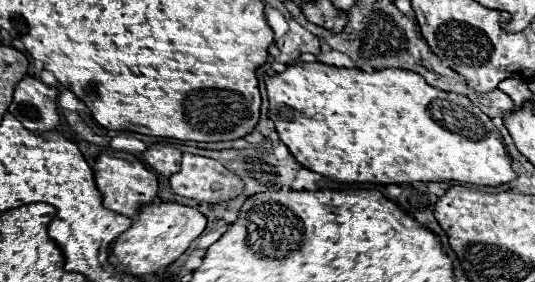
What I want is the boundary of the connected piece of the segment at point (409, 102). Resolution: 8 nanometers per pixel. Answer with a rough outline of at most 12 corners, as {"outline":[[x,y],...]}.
{"outline":[[421,74],[265,76],[299,164],[337,182],[517,178],[491,118]]}

